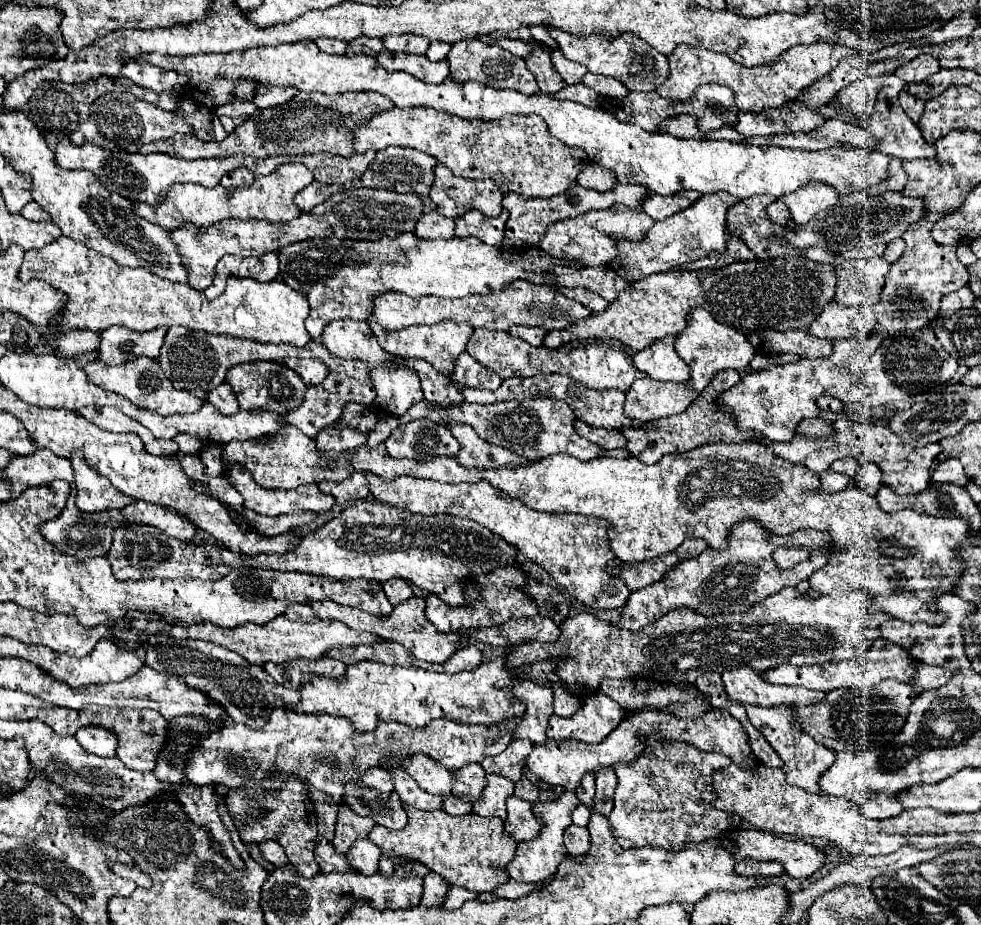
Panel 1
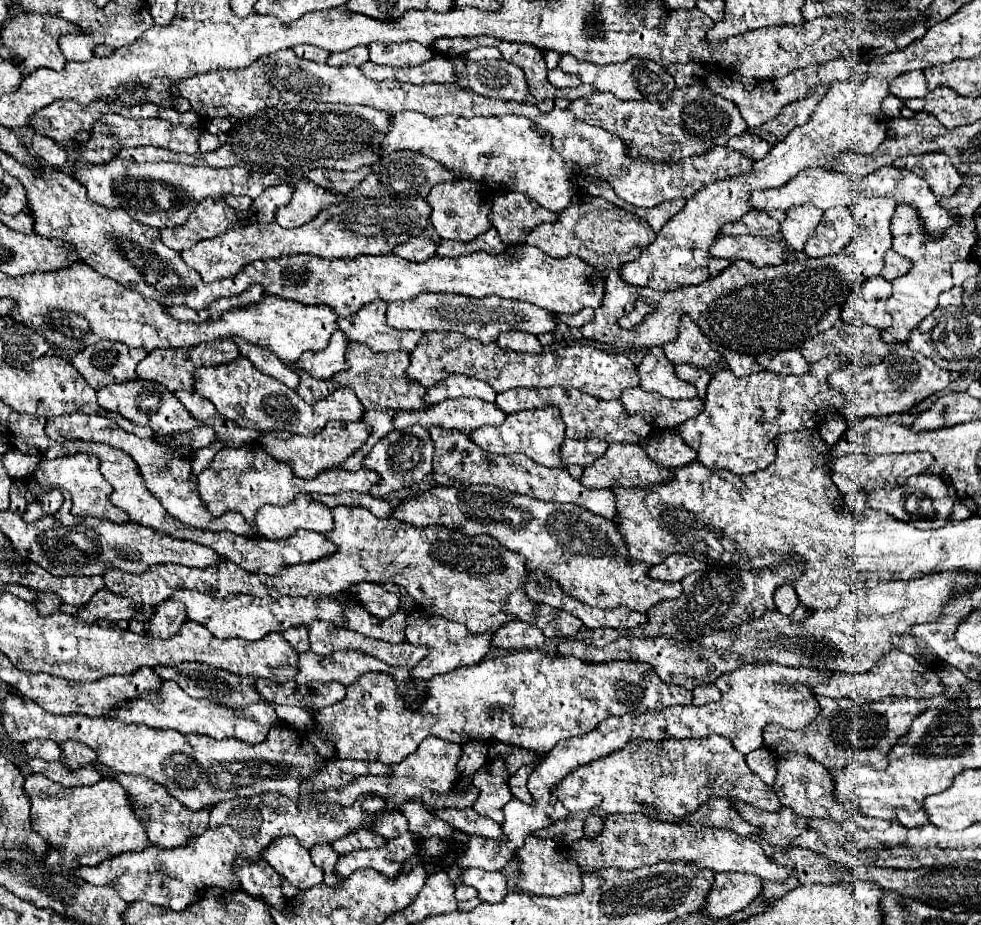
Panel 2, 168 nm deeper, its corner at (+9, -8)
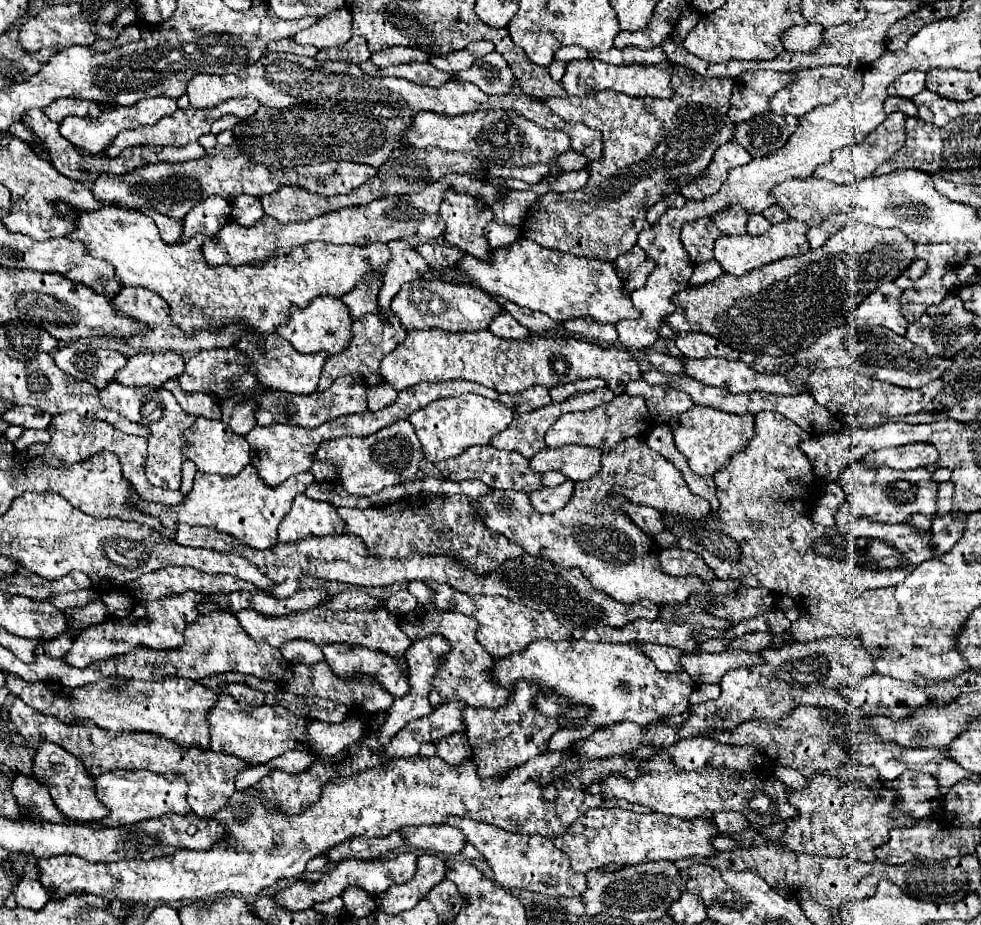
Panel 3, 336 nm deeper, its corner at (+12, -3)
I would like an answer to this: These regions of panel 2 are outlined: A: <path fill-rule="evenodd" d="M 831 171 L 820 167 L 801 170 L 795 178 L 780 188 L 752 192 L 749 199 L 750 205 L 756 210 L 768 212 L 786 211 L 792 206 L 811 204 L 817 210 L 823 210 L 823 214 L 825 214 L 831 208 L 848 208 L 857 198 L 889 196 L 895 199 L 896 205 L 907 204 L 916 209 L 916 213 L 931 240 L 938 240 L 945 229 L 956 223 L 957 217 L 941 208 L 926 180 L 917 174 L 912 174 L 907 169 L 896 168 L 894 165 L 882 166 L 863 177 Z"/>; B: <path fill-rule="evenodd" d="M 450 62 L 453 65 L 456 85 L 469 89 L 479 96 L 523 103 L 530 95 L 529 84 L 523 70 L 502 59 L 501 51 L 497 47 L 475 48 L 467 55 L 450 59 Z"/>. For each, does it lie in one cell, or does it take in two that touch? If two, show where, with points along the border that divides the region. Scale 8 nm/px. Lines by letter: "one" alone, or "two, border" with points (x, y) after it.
A: one
B: two, border (465, 56), (473, 61), (483, 58), (501, 59)

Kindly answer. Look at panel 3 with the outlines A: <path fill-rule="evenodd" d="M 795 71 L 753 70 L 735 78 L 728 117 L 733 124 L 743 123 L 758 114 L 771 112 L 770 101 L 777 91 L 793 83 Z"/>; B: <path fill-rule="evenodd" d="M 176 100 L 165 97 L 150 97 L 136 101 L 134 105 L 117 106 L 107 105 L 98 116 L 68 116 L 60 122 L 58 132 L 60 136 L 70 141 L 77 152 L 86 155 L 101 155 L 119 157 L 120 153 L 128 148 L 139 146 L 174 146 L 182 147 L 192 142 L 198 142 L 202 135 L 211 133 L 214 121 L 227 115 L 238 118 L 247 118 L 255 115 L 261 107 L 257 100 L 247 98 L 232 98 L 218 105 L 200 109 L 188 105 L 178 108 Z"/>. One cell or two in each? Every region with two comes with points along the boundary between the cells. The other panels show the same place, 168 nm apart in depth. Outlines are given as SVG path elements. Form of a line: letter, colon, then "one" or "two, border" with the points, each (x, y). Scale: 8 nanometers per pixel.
A: one
B: two, border (179, 108), (156, 124), (122, 129), (105, 153)

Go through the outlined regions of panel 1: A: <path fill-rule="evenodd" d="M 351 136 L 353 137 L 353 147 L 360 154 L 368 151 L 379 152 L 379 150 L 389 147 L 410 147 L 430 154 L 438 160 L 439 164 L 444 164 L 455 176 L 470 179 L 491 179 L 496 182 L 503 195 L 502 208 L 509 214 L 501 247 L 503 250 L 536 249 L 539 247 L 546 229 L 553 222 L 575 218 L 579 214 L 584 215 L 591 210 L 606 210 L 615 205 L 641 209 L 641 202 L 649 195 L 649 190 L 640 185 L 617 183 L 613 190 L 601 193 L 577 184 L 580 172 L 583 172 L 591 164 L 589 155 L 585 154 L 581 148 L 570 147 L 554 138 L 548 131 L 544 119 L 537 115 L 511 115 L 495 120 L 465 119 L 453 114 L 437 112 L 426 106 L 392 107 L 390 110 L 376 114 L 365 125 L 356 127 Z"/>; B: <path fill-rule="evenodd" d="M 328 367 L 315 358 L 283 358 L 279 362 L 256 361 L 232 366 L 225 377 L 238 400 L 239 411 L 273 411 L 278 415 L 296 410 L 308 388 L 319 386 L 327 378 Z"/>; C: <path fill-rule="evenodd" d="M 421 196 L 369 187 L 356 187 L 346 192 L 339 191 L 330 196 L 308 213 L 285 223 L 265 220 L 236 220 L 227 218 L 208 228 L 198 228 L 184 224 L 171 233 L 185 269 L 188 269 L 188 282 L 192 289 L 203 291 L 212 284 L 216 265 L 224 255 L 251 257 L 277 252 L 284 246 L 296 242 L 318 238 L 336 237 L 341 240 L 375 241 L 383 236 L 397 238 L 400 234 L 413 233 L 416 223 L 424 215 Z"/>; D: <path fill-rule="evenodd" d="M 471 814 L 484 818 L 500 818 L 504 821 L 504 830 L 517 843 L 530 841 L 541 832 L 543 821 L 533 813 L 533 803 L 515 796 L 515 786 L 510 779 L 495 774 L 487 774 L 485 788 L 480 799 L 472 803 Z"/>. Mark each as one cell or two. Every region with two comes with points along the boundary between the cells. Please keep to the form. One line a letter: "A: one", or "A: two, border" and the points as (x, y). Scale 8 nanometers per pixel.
A: two, border (576, 184), (574, 183), (556, 195), (548, 197), (524, 197), (515, 192), (503, 195)
B: two, border (280, 362), (289, 367), (307, 388)
C: one
D: two, border (514, 795), (510, 795), (505, 800), (506, 816), (504, 821)

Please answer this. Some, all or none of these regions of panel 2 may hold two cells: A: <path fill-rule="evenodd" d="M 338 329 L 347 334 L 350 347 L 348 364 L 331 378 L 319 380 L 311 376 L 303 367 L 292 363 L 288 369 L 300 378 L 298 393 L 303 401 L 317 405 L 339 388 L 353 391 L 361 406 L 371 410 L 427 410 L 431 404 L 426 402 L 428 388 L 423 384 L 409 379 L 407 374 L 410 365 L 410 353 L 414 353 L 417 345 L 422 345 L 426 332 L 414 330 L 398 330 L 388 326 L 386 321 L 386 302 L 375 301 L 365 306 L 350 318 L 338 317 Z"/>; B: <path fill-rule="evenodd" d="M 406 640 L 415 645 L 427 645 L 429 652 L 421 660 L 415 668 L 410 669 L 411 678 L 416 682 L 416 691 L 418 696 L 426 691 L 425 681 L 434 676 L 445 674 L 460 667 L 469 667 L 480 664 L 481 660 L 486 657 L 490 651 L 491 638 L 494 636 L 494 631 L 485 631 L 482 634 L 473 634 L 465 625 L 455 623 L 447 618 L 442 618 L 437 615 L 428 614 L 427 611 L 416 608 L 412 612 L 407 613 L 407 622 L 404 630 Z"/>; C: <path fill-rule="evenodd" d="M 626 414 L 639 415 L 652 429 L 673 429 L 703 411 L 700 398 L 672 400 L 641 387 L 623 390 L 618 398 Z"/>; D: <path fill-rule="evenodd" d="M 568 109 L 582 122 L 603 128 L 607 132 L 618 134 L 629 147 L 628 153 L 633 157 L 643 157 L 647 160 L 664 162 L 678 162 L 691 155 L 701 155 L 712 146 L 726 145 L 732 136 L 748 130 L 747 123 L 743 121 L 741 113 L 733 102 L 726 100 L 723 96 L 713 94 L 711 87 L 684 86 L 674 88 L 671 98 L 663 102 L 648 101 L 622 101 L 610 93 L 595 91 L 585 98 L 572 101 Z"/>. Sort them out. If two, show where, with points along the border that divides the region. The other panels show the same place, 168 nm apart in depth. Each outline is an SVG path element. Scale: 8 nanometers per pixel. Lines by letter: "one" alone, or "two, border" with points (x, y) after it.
A: two, border (350, 342), (356, 341), (377, 353), (402, 350), (409, 353)
B: one
C: one
D: one

